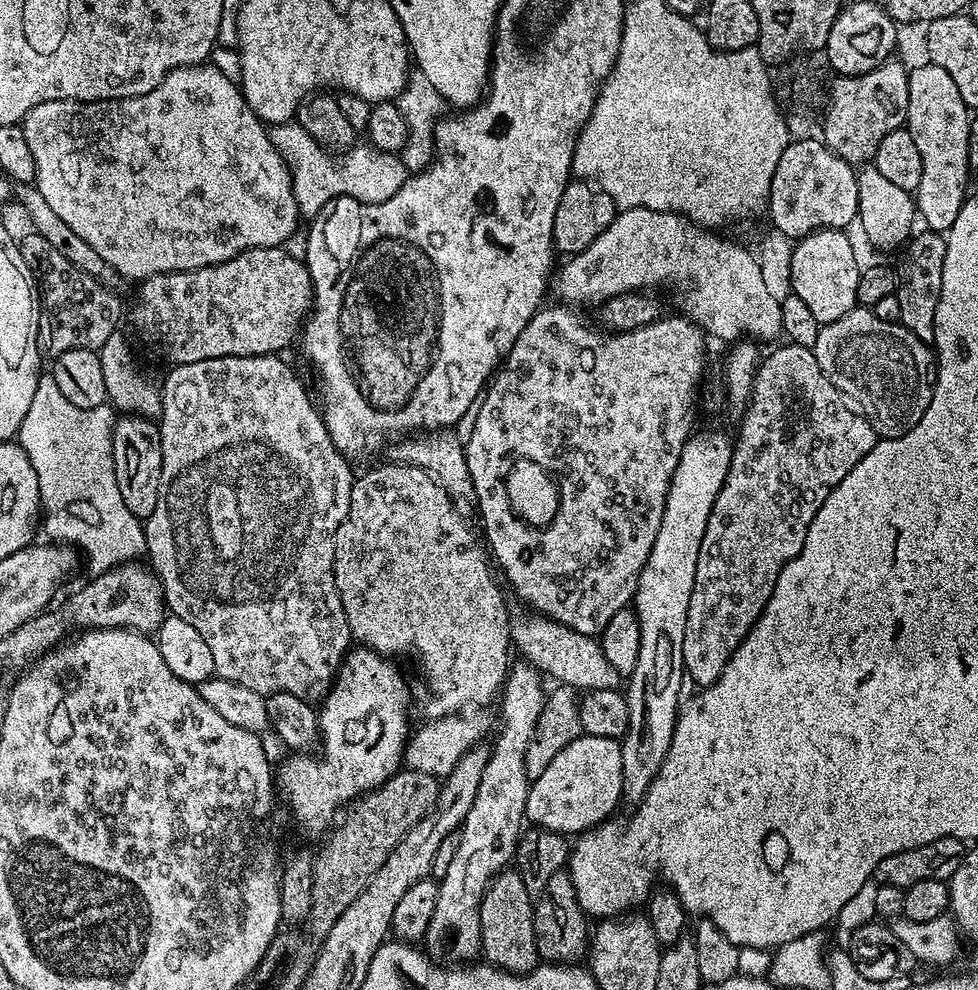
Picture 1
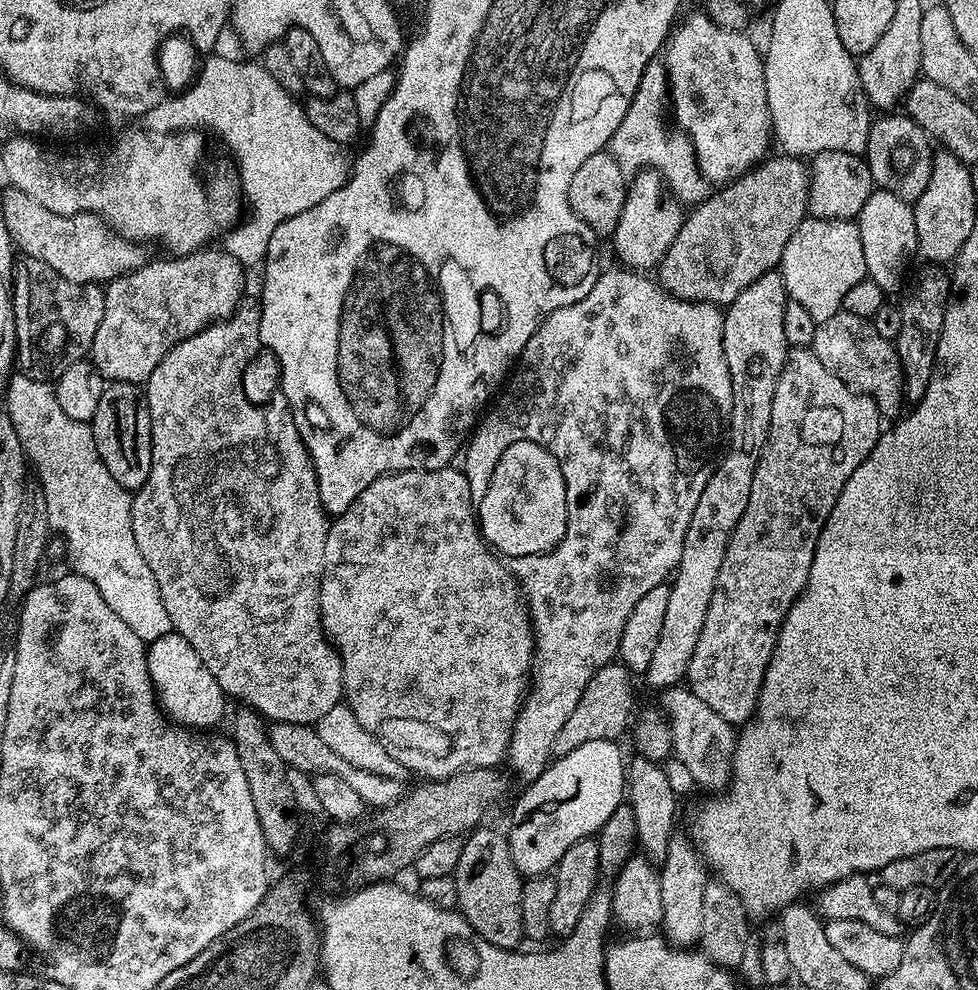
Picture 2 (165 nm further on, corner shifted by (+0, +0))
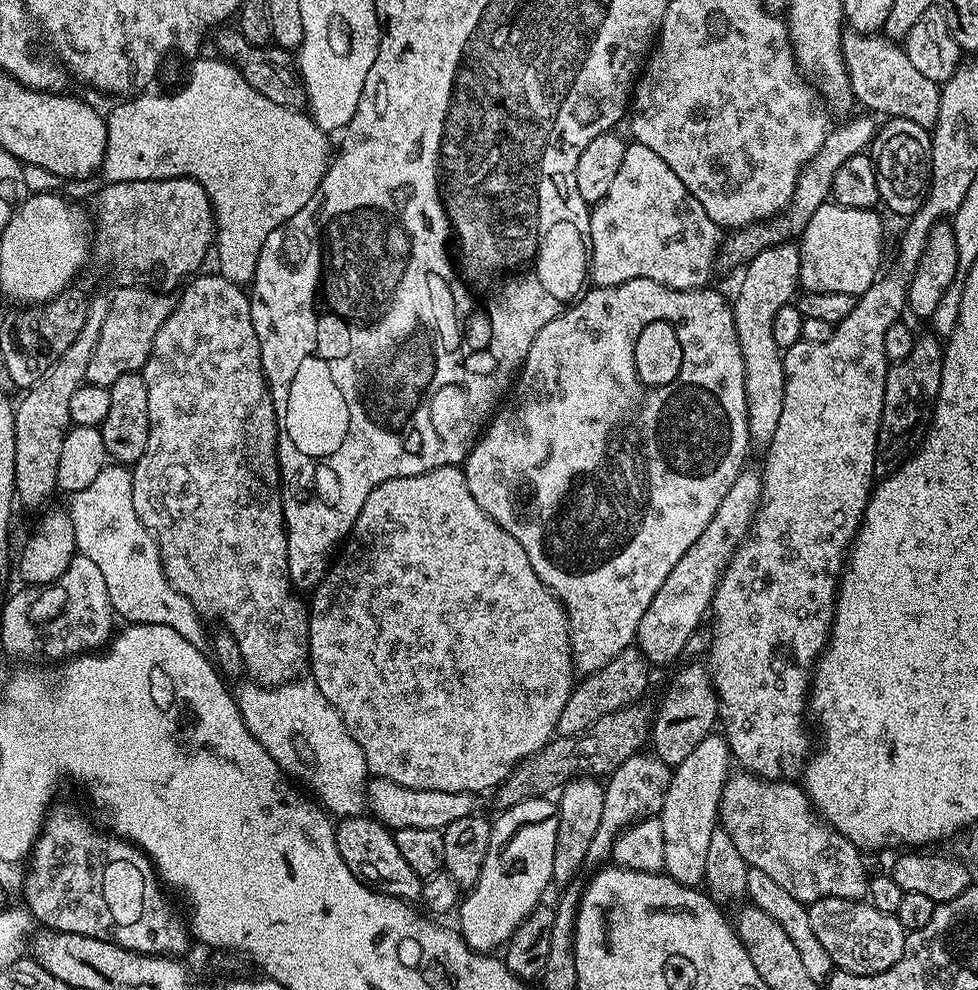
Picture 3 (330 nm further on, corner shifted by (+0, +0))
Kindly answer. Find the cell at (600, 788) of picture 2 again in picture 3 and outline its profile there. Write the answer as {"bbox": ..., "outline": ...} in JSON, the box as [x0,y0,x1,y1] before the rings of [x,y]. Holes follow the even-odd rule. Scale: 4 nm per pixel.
{"bbox":[458,796,556,953],"outline":[[[539,796],[533,800],[523,800],[513,808],[503,809],[497,820],[491,821],[492,833],[490,846],[486,850],[486,862],[482,862],[482,874],[474,888],[467,889],[466,895],[458,905],[460,937],[472,947],[473,952],[495,953],[503,949],[509,938],[518,930],[518,926],[541,903],[540,900],[553,883],[552,867],[554,866],[554,842],[556,841],[556,816],[551,799]]]}

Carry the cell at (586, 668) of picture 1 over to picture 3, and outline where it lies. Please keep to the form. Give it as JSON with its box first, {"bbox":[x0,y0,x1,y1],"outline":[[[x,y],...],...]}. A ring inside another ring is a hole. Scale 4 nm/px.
{"bbox":[719,770,870,905],"outline":[[[736,770],[729,775],[728,780],[724,784],[722,790],[722,798],[720,799],[720,815],[719,823],[722,825],[723,831],[730,834],[730,838],[734,838],[734,846],[738,846],[738,850],[742,854],[742,858],[746,858],[749,868],[757,868],[762,870],[762,874],[767,874],[773,882],[778,882],[778,886],[782,886],[782,890],[787,890],[789,894],[794,894],[794,898],[798,898],[804,905],[813,904],[816,900],[822,898],[846,898],[847,900],[864,900],[868,894],[868,881],[870,872],[864,869],[864,860],[861,849],[855,848],[850,841],[842,834],[838,834],[838,830],[834,830],[832,825],[827,824],[820,819],[819,815],[814,811],[812,801],[808,799],[807,792],[796,782],[787,782],[785,780],[761,780],[759,776],[754,776],[750,772]]]}

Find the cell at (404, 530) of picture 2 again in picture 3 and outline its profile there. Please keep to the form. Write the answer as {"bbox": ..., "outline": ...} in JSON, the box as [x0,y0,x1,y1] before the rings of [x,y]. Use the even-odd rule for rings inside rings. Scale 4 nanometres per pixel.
{"bbox":[308,466,574,794],"outline":[[[442,466],[422,474],[390,478],[379,484],[366,498],[348,539],[343,541],[342,551],[331,561],[311,596],[312,604],[310,600],[308,608],[310,678],[318,690],[326,694],[326,702],[338,710],[346,730],[354,742],[358,742],[373,777],[381,776],[414,790],[483,794],[487,788],[499,788],[523,760],[542,750],[542,746],[557,735],[562,706],[566,706],[574,687],[568,615],[542,578],[534,574],[534,566],[530,566],[530,558],[526,550],[522,550],[518,538],[504,532],[502,526],[474,502],[463,467]]]}

